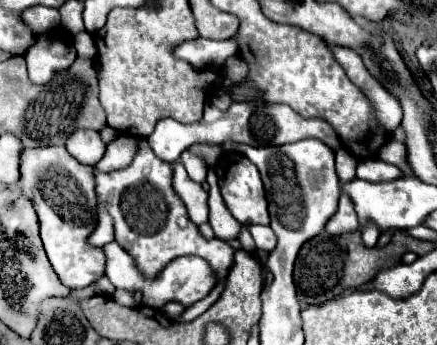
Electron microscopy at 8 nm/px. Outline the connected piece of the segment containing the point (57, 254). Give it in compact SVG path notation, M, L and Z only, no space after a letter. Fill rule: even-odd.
M39 147L21 151L19 173L19 187L23 195L29 197L35 205L41 241L61 283L69 289L89 287L93 279L103 275L105 269L105 255L101 255L101 249L85 243L87 235L97 223L93 167L81 165L67 153L65 147Z

